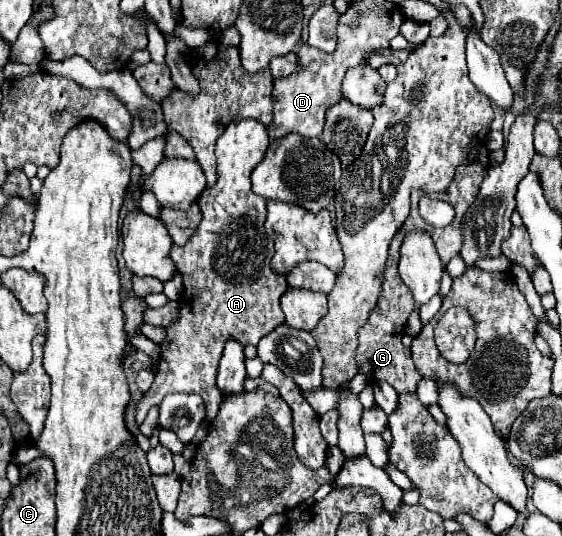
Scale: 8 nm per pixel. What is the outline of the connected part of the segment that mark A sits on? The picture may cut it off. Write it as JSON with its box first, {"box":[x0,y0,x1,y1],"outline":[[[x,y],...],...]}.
{"box":[136,119,288,423],"outline":[[[242,119],[224,129],[224,133],[216,141],[216,159],[218,159],[218,181],[212,189],[206,189],[198,199],[202,209],[202,223],[198,225],[194,237],[182,247],[172,245],[170,257],[176,263],[178,271],[184,277],[184,293],[178,301],[180,317],[174,325],[170,325],[166,341],[160,343],[160,365],[156,371],[154,385],[144,399],[136,405],[138,423],[144,421],[148,409],[152,405],[160,405],[168,393],[198,393],[206,405],[206,421],[212,421],[220,409],[222,393],[216,387],[218,363],[222,359],[222,351],[228,339],[238,341],[240,345],[258,345],[258,341],[276,329],[276,325],[284,323],[284,313],[280,309],[280,297],[286,293],[288,283],[284,275],[276,275],[270,269],[270,259],[274,255],[274,243],[268,241],[264,231],[266,221],[266,199],[258,197],[252,191],[250,173],[266,155],[264,151],[270,147],[270,135],[266,133],[266,125],[254,119]]]}

